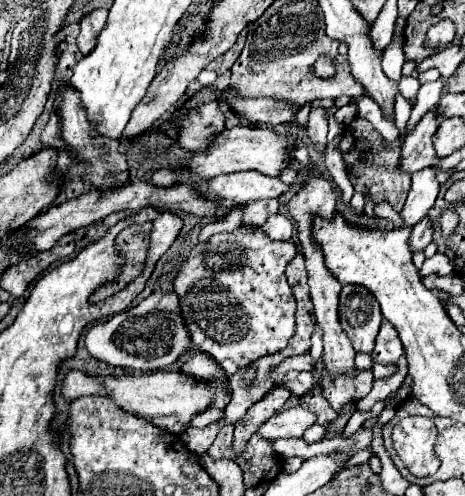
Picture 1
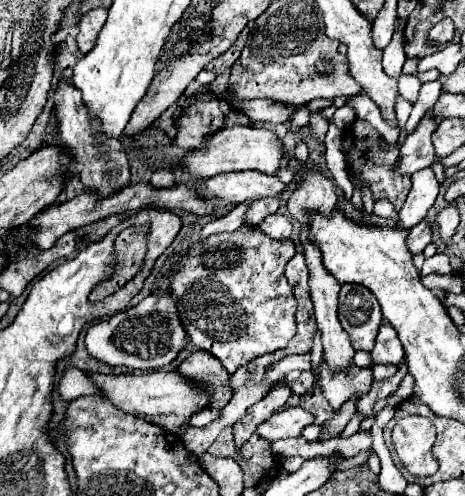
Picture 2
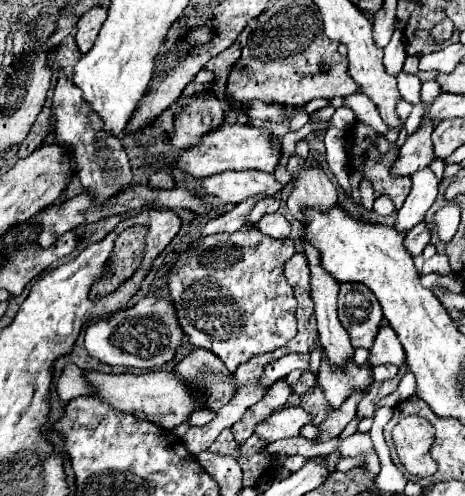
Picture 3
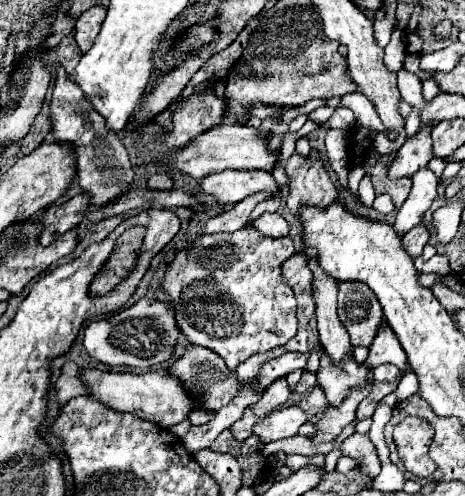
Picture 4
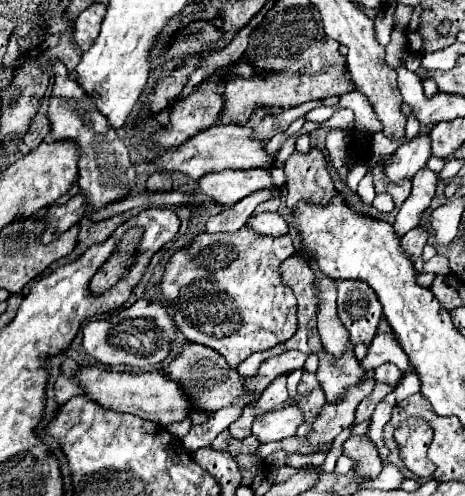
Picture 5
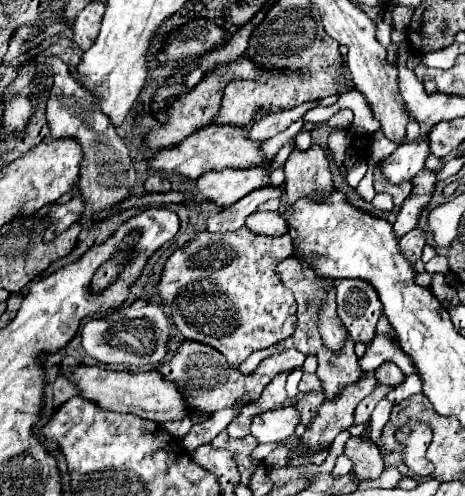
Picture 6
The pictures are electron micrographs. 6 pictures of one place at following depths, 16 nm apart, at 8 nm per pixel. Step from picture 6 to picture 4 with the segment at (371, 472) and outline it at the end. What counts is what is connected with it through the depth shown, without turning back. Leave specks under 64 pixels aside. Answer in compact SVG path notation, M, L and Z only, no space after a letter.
M352 434L342 442L342 454L358 460L358 470L376 478L381 471L381 462L368 434Z

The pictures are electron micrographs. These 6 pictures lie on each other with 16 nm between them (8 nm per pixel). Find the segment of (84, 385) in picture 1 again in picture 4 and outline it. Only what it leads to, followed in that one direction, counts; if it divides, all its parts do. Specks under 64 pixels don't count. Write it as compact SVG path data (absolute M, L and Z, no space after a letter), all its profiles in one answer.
M70 360L68 364L64 364L62 368L62 376L58 378L58 382L54 384L56 390L56 400L60 404L66 404L70 398L74 396L82 396L86 392L86 388L82 388L82 382L78 382L78 366Z

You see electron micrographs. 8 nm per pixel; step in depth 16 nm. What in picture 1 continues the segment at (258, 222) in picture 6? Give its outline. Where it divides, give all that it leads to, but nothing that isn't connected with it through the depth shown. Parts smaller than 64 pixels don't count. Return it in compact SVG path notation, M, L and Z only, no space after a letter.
M282 214L268 216L268 220L260 228L272 240L290 240L292 238L292 222L286 216L282 216Z

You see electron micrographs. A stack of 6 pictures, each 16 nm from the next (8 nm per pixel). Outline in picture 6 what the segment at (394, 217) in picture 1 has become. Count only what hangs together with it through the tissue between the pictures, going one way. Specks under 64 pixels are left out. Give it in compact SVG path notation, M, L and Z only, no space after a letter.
M377 193L372 201L375 208L382 211L391 211L394 207L392 198L387 193Z

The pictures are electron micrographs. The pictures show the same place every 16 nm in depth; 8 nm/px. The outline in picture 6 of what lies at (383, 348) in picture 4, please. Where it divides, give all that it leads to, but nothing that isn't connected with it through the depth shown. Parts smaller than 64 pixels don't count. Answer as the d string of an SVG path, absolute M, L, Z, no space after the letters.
M380 336L380 338L374 338L374 342L368 344L366 354L362 358L358 358L358 366L362 368L362 372L372 372L384 362L394 362L396 366L402 368L402 372L406 376L418 374L412 360L404 352L400 352L400 348L390 338Z

